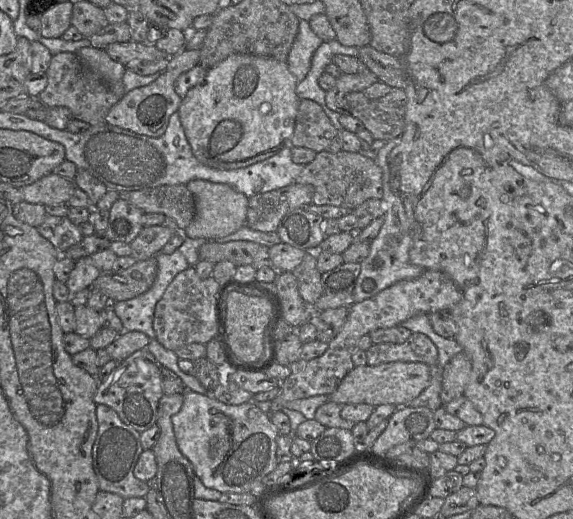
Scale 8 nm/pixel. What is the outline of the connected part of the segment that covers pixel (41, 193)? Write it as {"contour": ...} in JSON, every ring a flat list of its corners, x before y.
{"contour":[[50,173,22,187,23,200,42,205,67,204,76,186,74,180]]}

